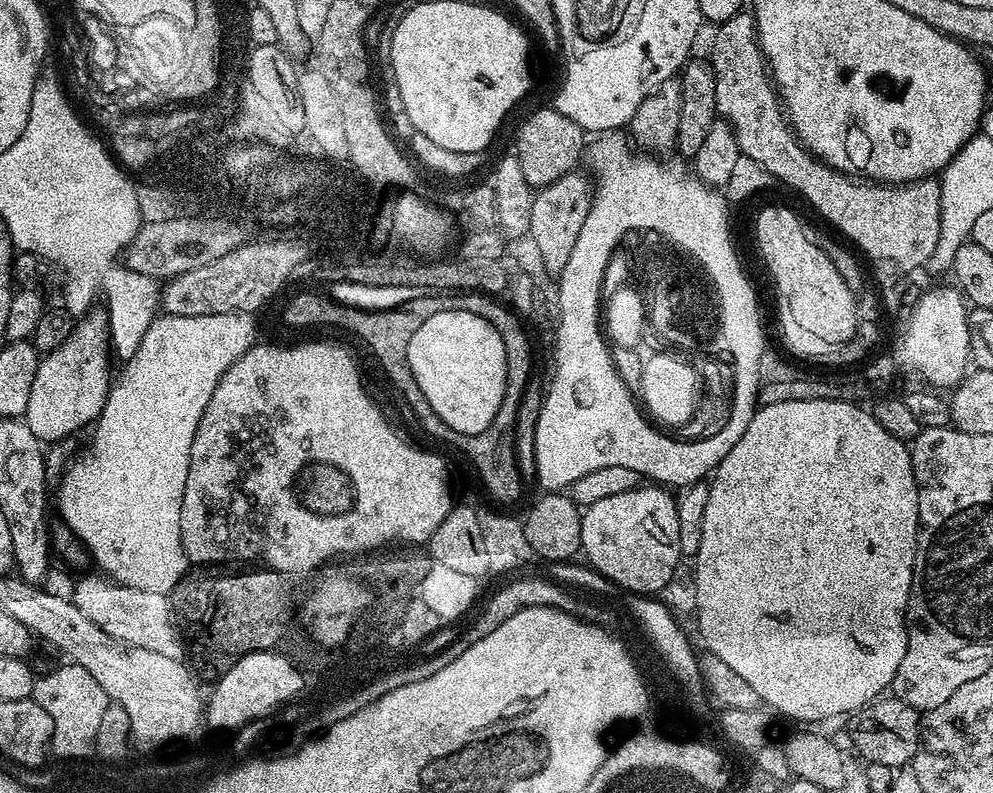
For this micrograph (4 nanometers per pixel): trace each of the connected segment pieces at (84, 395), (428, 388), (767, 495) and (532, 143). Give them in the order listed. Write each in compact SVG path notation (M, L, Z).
M100 310L86 316L73 323L70 338L66 338L62 346L47 353L38 366L38 374L34 374L30 402L26 402L22 419L42 442L64 440L87 424L88 427L95 425L101 410L106 406L108 389L114 383L108 314Z
M442 310L414 330L408 357L426 402L453 433L473 436L490 426L506 390L506 346L486 318L466 310Z
M783 400L777 404L766 404L757 407L750 426L742 438L722 458L722 462L716 467L708 484L708 497L706 498L706 514L702 517L702 542L700 549L696 551L694 563L694 583L697 594L697 606L694 613L696 623L699 625L699 639L704 639L704 644L709 653L716 655L730 666L739 677L744 678L760 695L761 701L768 704L776 712L789 716L792 720L828 720L831 716L840 716L843 712L855 714L861 708L867 708L878 697L881 697L892 687L894 674L898 674L898 666L902 666L902 658L906 658L906 642L908 641L908 626L904 623L904 612L908 609L908 596L912 592L912 576L916 565L916 538L920 534L920 515L918 514L918 494L920 488L914 478L914 466L909 445L899 440L894 434L883 429L876 421L873 413L868 408L859 408L859 403L850 400Z
M555 107L540 108L533 116L528 116L520 124L516 132L516 149L514 155L518 166L522 166L522 174L526 177L528 188L539 190L550 186L550 182L558 182L568 172L581 163L586 152L586 133L578 126L578 122L570 122L566 114L557 112Z

